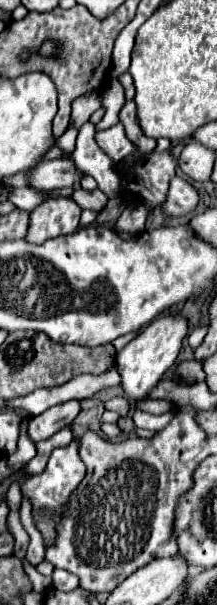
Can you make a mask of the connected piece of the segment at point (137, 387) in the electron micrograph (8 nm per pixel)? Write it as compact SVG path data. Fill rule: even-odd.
M159 316L145 330L139 332L119 354L117 354L117 372L121 376L121 386L125 396L133 402L149 398L153 388L159 384L163 374L175 364L181 342L187 336L187 320L181 316Z

